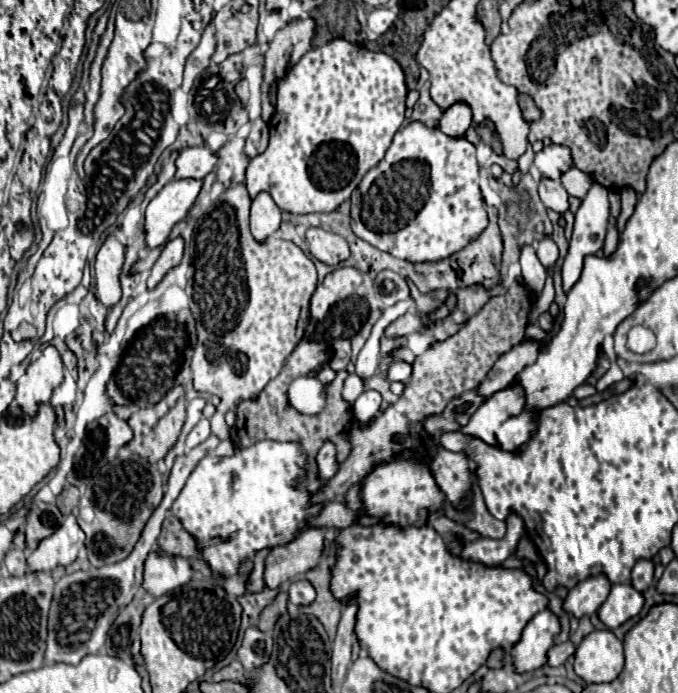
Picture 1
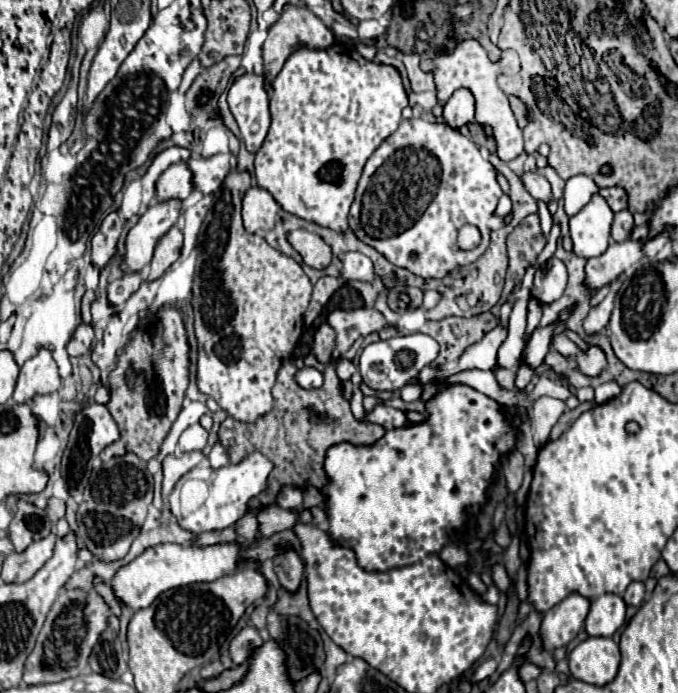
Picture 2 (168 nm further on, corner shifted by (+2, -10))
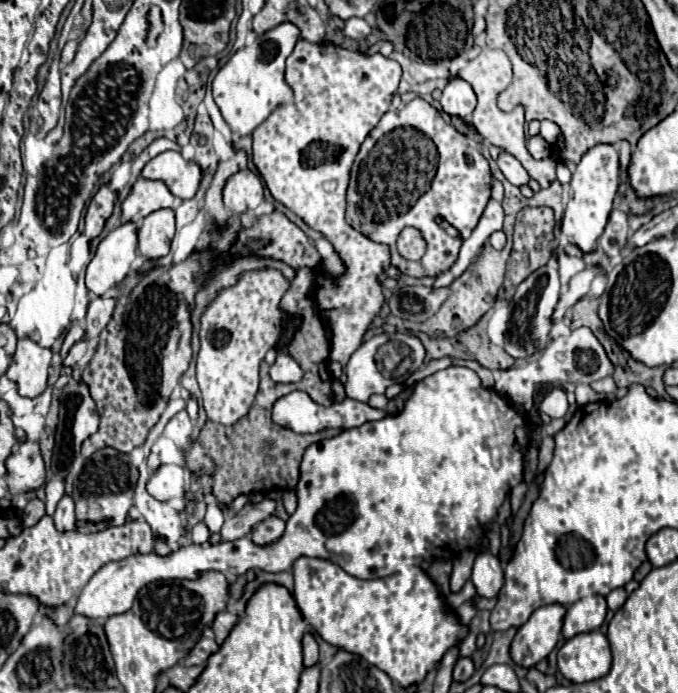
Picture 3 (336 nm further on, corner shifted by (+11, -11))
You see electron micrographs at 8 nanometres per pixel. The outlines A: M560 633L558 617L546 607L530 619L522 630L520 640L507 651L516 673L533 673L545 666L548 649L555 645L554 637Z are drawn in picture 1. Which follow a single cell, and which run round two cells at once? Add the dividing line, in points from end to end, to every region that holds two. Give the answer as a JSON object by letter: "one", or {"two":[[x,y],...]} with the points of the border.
{"A":"one"}

